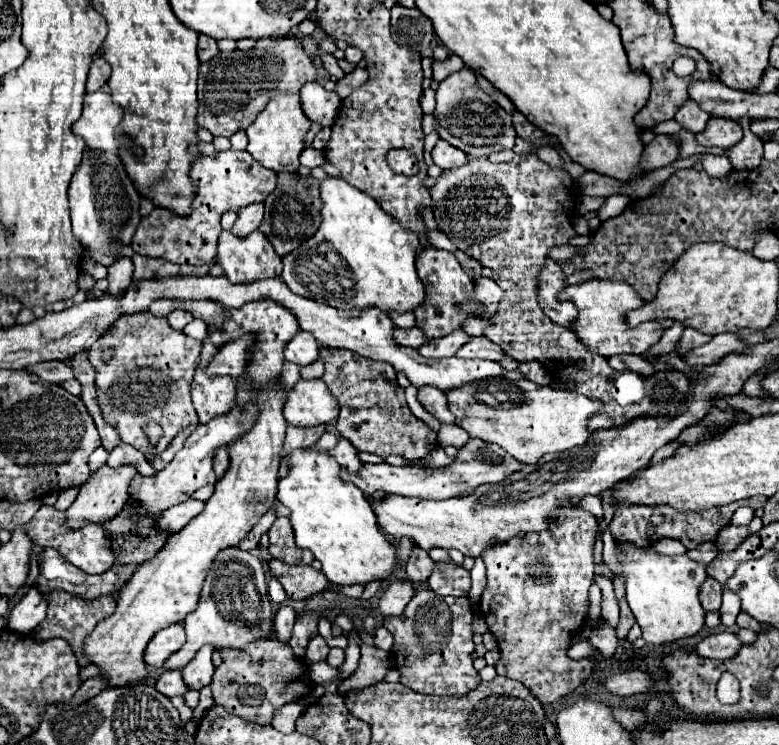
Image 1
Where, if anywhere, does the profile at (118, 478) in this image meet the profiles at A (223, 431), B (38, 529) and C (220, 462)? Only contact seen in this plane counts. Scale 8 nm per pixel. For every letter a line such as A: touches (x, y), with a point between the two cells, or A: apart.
A: touches (129, 486)
B: touches (78, 528)
C: apart

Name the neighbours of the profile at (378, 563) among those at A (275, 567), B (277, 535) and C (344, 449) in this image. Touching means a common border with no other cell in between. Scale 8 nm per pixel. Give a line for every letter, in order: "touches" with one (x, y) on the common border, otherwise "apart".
A: touches (325, 576)
B: touches (296, 543)
C: touches (334, 458)

